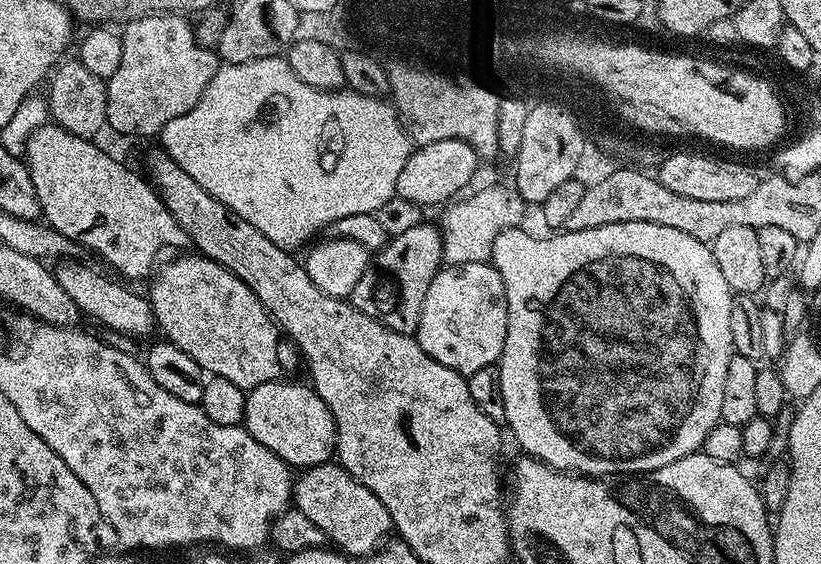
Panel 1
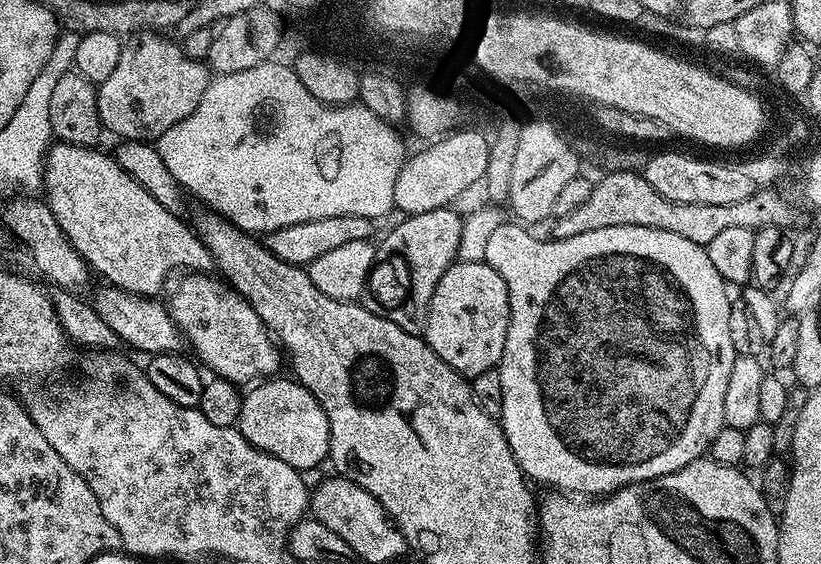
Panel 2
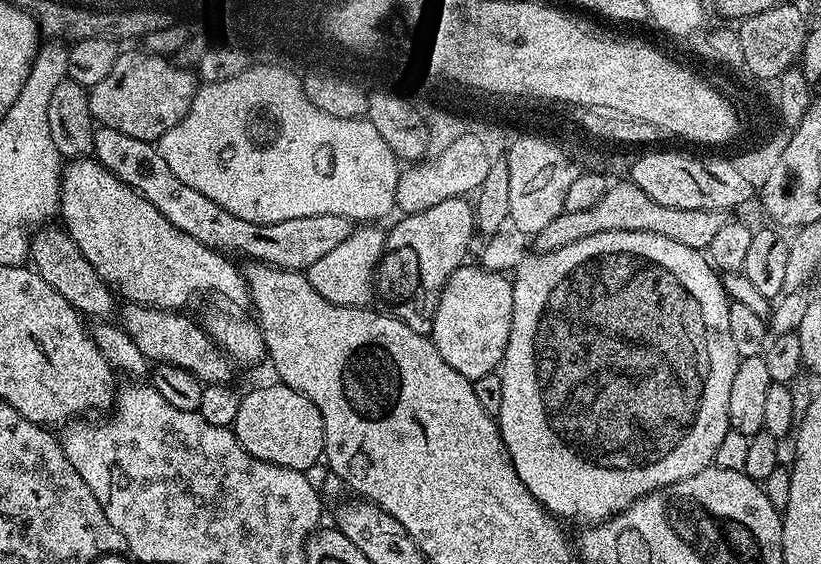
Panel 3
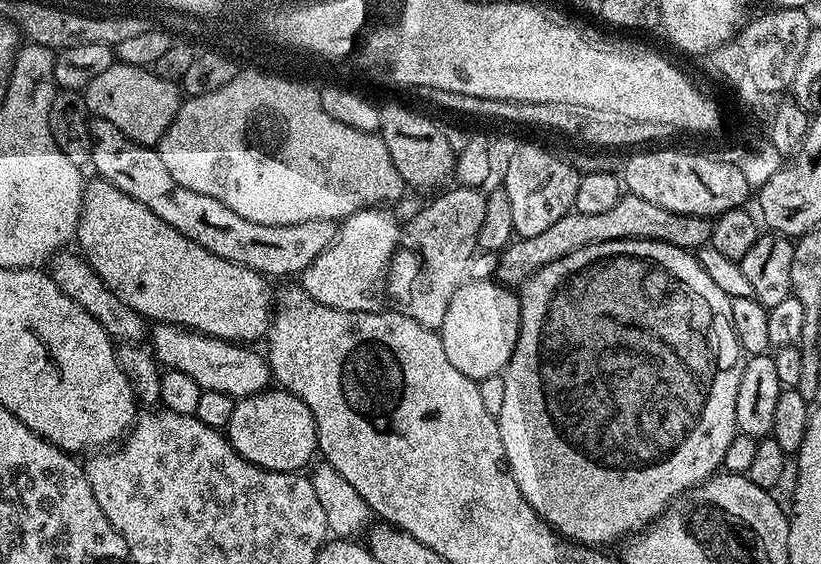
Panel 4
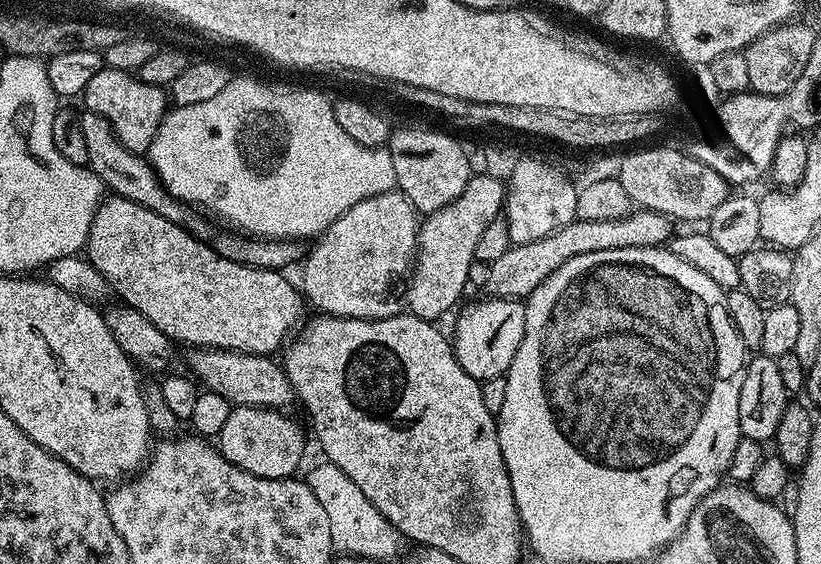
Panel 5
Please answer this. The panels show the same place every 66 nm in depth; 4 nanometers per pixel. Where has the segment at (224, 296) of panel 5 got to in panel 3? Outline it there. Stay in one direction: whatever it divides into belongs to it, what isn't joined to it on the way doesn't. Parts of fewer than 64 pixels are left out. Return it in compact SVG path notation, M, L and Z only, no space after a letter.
M95 158L63 165L59 215L64 216L64 231L78 242L78 250L86 254L86 262L98 270L117 297L125 296L123 299L129 304L184 310L203 292L217 292L228 300L243 301L247 297L244 273L231 264L233 261L225 253L202 246L190 234L182 234L142 194L110 174Z

